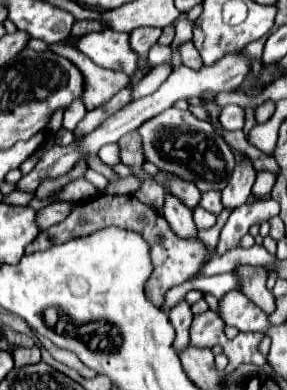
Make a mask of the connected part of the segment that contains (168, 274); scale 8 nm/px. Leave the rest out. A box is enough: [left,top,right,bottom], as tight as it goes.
[26,195,207,307]

